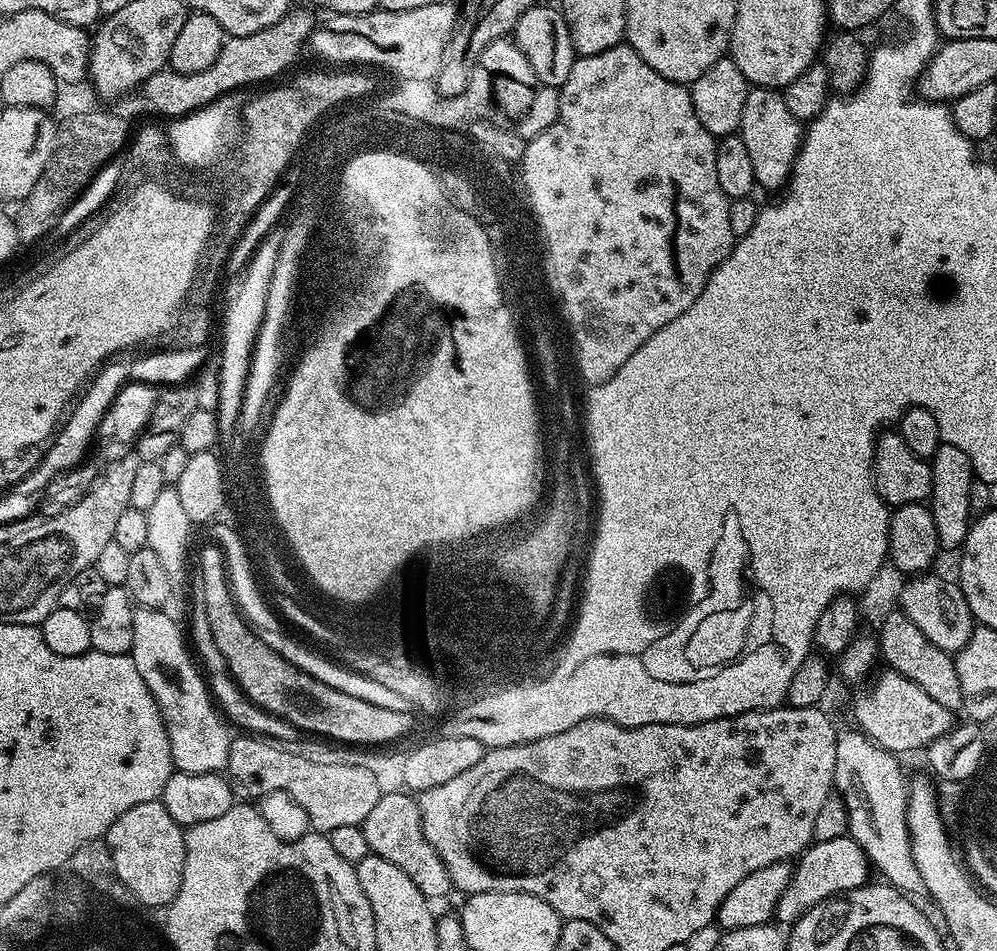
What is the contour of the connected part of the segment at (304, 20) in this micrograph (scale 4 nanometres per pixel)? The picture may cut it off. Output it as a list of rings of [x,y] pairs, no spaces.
[[[289,10],[281,20],[274,22],[274,26],[266,26],[266,30],[258,30],[258,34],[225,39],[214,66],[206,70],[194,74],[171,70],[155,72],[149,80],[144,81],[142,93],[144,92],[145,98],[162,115],[168,116],[167,118],[179,118],[195,112],[197,108],[206,107],[212,100],[228,92],[247,89],[247,84],[256,86],[264,79],[273,79],[287,73],[297,63],[300,49],[309,43],[314,31],[311,16],[313,13],[296,11]]]

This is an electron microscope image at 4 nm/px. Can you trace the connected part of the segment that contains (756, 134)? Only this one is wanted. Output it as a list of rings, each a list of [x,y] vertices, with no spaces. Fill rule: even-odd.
[[[749,87],[746,106],[742,106],[742,122],[738,129],[746,151],[750,153],[750,163],[754,166],[757,185],[764,188],[783,189],[787,185],[796,155],[800,152],[802,121],[790,114],[784,101],[783,91],[774,88]]]

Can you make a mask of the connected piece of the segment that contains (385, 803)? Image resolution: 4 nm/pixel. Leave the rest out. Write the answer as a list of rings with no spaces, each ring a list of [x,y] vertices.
[[[385,791],[378,802],[374,802],[370,814],[366,814],[362,827],[369,853],[386,858],[386,862],[398,866],[398,870],[402,870],[402,874],[406,874],[406,878],[410,878],[410,882],[414,882],[414,886],[418,886],[418,890],[422,890],[429,901],[437,902],[447,892],[453,891],[452,879],[442,858],[434,850],[434,846],[430,846],[422,830],[419,803],[407,791],[399,791]]]

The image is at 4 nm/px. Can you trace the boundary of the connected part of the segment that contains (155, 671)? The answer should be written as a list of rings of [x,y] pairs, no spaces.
[[[137,607],[134,614],[134,646],[130,655],[134,666],[138,666],[138,674],[142,674],[142,682],[146,682],[164,719],[173,769],[186,774],[223,773],[228,767],[228,755],[234,736],[233,733],[228,733],[229,725],[222,719],[209,693],[209,685],[190,651],[185,629],[180,629],[179,622],[168,613],[168,610]]]

